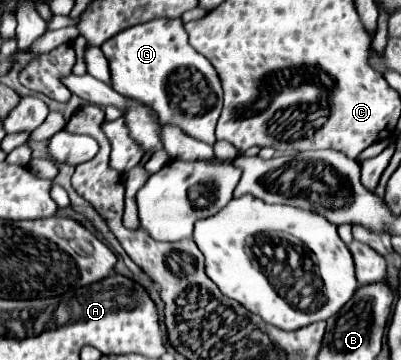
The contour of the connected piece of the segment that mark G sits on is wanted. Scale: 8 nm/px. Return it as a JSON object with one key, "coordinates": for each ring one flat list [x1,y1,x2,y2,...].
{"coordinates":[[153,19,129,27,101,45,111,69,111,85,117,93,149,105,163,125,179,127,183,133,207,145,215,143,215,123,223,105,223,91,211,63,189,43,181,19]]}

